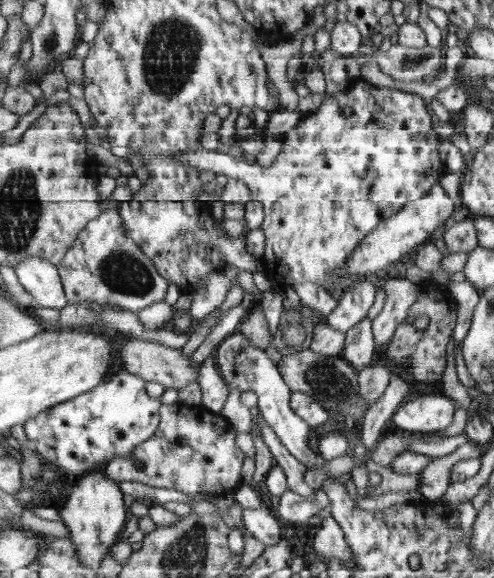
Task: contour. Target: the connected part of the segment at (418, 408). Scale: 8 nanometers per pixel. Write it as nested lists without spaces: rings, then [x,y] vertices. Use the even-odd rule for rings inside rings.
[[[443,393],[409,398],[395,413],[392,423],[406,435],[426,435],[453,424],[456,403]]]

